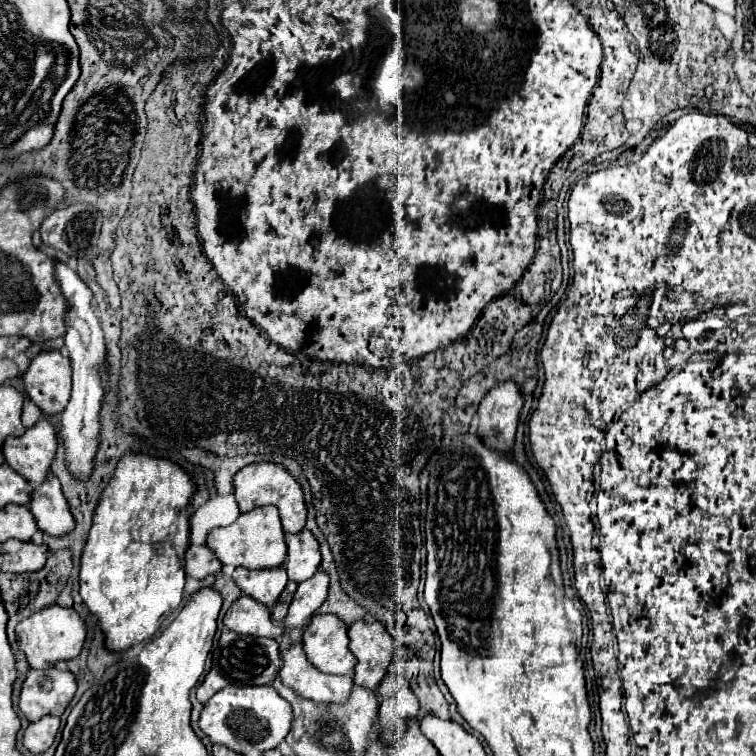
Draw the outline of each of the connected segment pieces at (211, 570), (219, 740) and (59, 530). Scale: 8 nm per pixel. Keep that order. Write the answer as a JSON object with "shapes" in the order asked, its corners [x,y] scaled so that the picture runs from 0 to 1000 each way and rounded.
{"shapes":[[[[251,722],[246,728],[246,759],[259,765],[259,767],[270,767],[275,762],[283,762],[294,754],[294,746],[288,743],[288,738],[283,735],[280,728],[275,728],[272,722]]],[[[302,907],[286,915],[275,931],[270,931],[265,947],[265,963],[278,974],[283,984],[296,984],[315,997],[336,997],[365,989],[386,960],[384,931],[360,907]]],[[[66,630],[66,635],[58,635],[45,646],[40,677],[45,680],[53,701],[66,709],[87,709],[101,698],[101,688],[74,630]]]]}

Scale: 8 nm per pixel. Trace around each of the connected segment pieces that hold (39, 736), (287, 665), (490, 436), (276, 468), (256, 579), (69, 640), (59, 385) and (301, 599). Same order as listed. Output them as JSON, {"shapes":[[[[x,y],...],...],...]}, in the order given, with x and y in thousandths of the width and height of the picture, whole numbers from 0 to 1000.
{"shapes":[[[[58,947],[50,955],[42,955],[32,968],[32,989],[37,989],[45,997],[61,995],[79,963],[79,950],[74,947]]],[[[386,852],[370,862],[370,870],[370,899],[397,921],[415,929],[452,929],[460,923],[466,913],[466,897],[423,889],[415,878],[407,876],[399,852]]],[[[677,503],[656,508],[646,516],[632,537],[635,561],[630,574],[651,595],[677,598],[685,550],[693,537],[693,524],[688,511]]],[[[344,611],[344,614],[331,614],[320,619],[310,630],[310,653],[317,669],[317,677],[336,675],[339,669],[352,669],[360,667],[370,675],[370,688],[376,696],[376,704],[381,706],[394,706],[405,696],[405,664],[402,664],[402,651],[394,635],[373,616],[365,611]]],[[[312,751],[307,759],[310,770],[317,775],[320,783],[333,788],[336,794],[347,799],[365,796],[370,783],[376,780],[381,762],[378,751],[349,751],[349,754],[328,754],[328,751]]],[[[71,799],[66,804],[58,804],[56,810],[34,817],[32,823],[26,823],[21,831],[21,839],[24,839],[26,860],[34,865],[40,884],[58,886],[63,881],[74,881],[77,876],[95,873],[108,862],[108,854],[114,847],[114,823],[103,815],[101,807]]],[[[77,463],[53,466],[29,500],[37,526],[56,548],[71,550],[87,540],[95,513],[95,484]]],[[[421,754],[410,767],[397,770],[389,794],[384,799],[376,831],[402,828],[402,823],[415,812],[415,807],[421,807],[434,791],[434,778],[437,778],[437,762],[429,754]]]]}

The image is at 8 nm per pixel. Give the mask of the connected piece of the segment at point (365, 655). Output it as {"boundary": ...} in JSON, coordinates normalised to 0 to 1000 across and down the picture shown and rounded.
{"boundary":[[[487,817],[466,825],[460,831],[460,841],[463,860],[474,873],[468,881],[468,902],[497,915],[519,876],[519,841],[500,820]]]}

